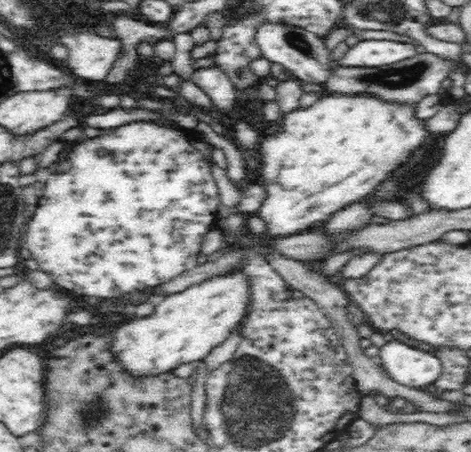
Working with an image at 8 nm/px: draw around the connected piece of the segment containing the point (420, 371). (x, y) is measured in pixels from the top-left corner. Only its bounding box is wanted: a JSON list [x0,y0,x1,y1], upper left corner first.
[378,340,443,388]

